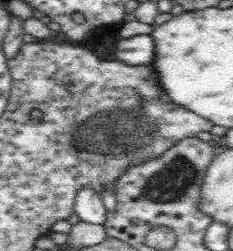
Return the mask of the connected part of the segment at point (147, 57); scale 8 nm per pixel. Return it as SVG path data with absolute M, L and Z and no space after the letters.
M148 34L122 38L114 47L114 59L126 65L150 65L157 58L154 39Z

